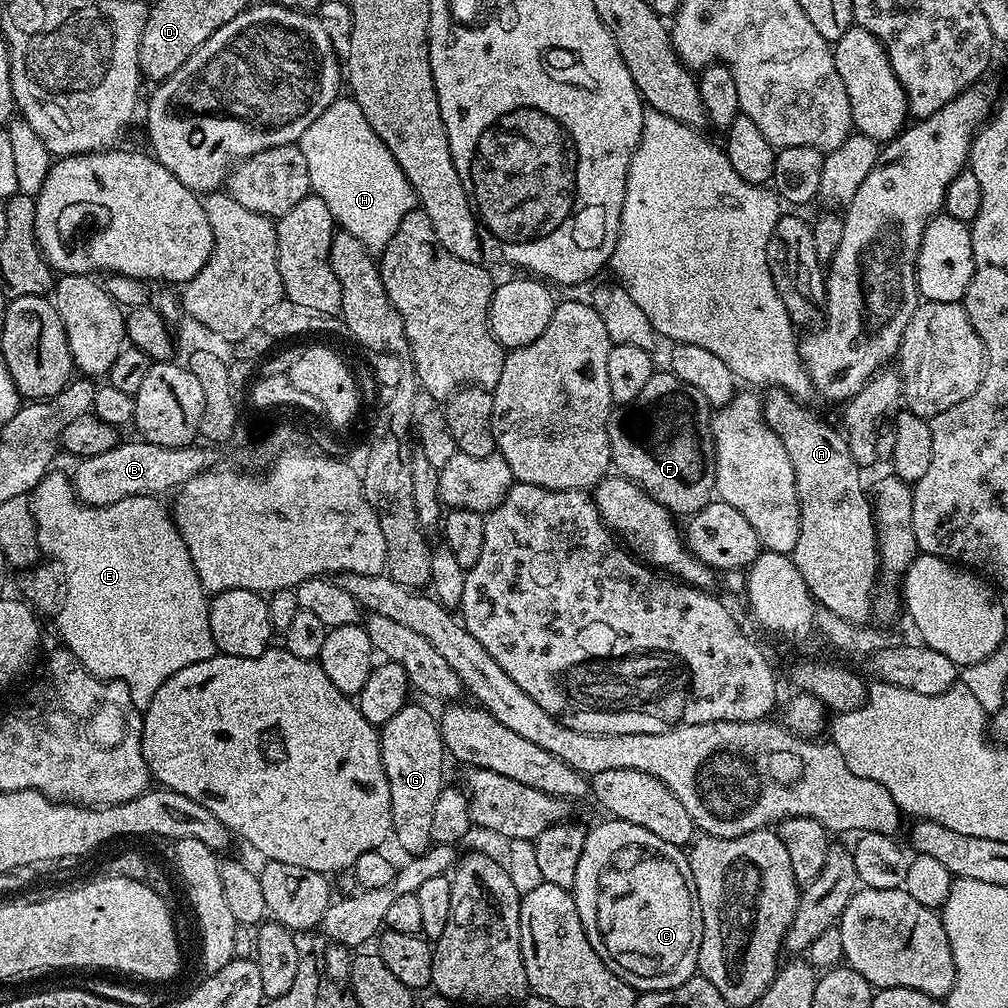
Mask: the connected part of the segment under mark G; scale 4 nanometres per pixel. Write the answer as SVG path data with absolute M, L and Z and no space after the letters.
M420 704L404 705L390 722L379 729L380 757L390 786L390 832L394 844L409 857L421 856L432 847L431 827L434 821L434 806L446 787L444 760L446 753L440 737L440 725L435 715L431 716Z

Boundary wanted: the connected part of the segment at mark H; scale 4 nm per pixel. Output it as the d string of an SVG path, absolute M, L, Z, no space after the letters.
M337 98L310 126L306 126L306 134L298 142L302 150L302 158L306 158L306 170L310 170L310 189L315 195L321 196L330 206L333 220L343 231L354 234L358 242L373 254L383 252L384 247L394 238L394 230L402 226L402 218L410 214L417 207L416 192L410 186L406 174L394 162L394 154L374 134L370 122L366 122L366 114L357 106L355 99Z

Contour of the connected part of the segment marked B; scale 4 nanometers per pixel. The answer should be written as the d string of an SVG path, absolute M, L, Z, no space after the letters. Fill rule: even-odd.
M133 438L132 441L115 444L106 454L85 456L79 461L74 475L76 498L81 504L110 506L131 496L155 496L160 492L171 493L180 485L190 482L200 472L213 467L214 460L207 447L187 444L181 448L167 448L149 444L146 440ZM172 488L172 489L171 489Z

